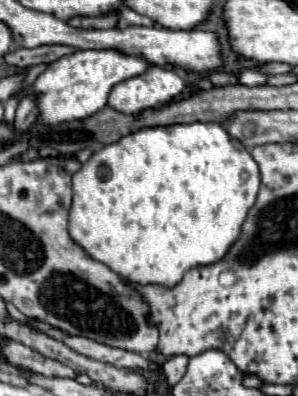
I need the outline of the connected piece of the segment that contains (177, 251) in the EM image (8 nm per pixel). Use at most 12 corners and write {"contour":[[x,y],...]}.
{"contour":[[219,123],[149,127],[73,175],[69,235],[175,287],[241,237],[259,165]]}

